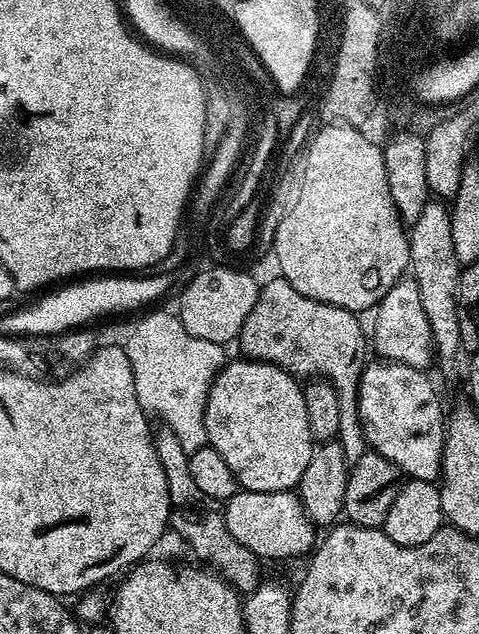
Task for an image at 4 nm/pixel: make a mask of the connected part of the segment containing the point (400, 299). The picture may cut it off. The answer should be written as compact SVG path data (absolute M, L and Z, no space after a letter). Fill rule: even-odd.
M414 279L398 280L378 303L377 328L373 344L379 347L384 361L404 364L414 368L430 369L431 356L436 355L433 334L429 330L429 318L425 316L425 306L421 306L421 290L417 290Z

